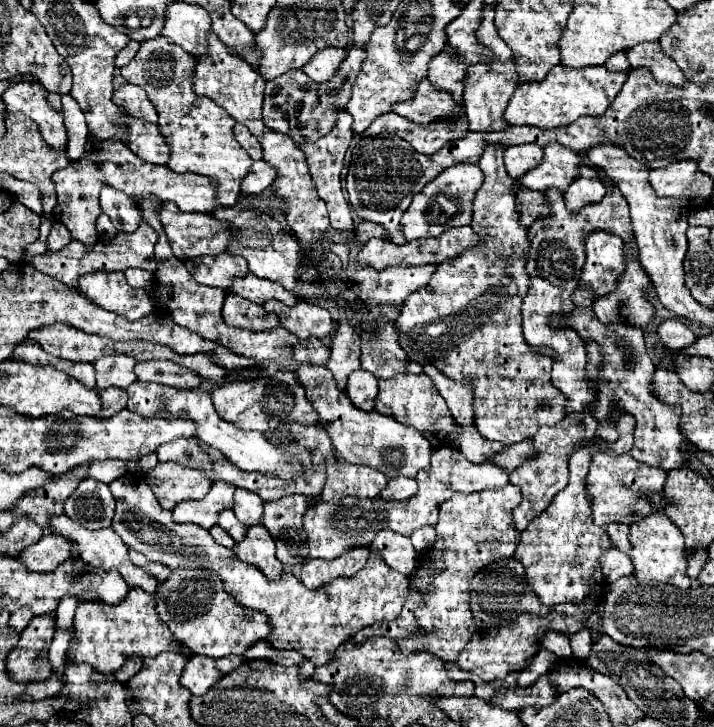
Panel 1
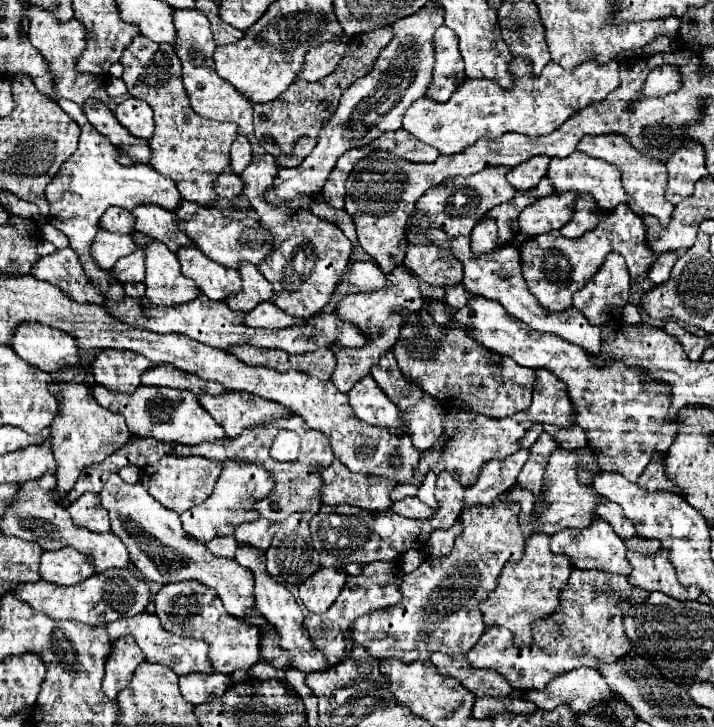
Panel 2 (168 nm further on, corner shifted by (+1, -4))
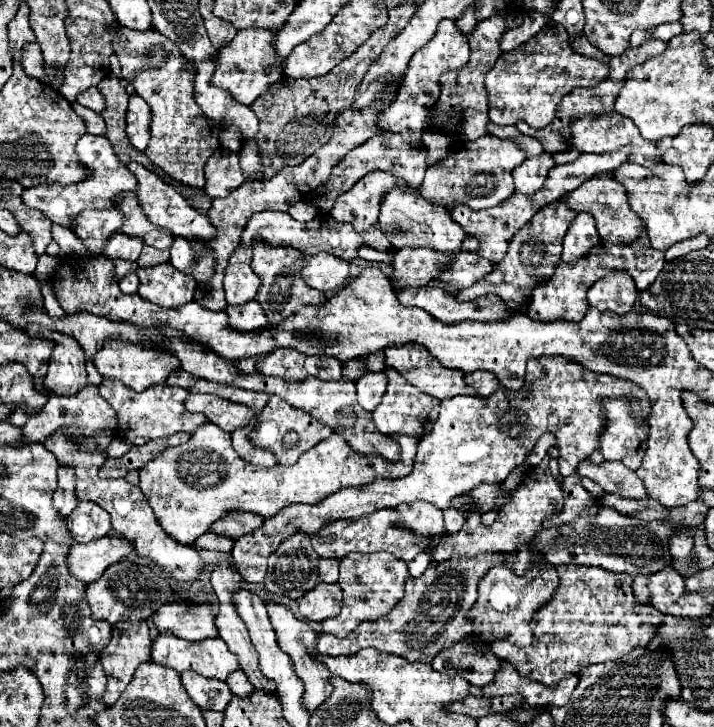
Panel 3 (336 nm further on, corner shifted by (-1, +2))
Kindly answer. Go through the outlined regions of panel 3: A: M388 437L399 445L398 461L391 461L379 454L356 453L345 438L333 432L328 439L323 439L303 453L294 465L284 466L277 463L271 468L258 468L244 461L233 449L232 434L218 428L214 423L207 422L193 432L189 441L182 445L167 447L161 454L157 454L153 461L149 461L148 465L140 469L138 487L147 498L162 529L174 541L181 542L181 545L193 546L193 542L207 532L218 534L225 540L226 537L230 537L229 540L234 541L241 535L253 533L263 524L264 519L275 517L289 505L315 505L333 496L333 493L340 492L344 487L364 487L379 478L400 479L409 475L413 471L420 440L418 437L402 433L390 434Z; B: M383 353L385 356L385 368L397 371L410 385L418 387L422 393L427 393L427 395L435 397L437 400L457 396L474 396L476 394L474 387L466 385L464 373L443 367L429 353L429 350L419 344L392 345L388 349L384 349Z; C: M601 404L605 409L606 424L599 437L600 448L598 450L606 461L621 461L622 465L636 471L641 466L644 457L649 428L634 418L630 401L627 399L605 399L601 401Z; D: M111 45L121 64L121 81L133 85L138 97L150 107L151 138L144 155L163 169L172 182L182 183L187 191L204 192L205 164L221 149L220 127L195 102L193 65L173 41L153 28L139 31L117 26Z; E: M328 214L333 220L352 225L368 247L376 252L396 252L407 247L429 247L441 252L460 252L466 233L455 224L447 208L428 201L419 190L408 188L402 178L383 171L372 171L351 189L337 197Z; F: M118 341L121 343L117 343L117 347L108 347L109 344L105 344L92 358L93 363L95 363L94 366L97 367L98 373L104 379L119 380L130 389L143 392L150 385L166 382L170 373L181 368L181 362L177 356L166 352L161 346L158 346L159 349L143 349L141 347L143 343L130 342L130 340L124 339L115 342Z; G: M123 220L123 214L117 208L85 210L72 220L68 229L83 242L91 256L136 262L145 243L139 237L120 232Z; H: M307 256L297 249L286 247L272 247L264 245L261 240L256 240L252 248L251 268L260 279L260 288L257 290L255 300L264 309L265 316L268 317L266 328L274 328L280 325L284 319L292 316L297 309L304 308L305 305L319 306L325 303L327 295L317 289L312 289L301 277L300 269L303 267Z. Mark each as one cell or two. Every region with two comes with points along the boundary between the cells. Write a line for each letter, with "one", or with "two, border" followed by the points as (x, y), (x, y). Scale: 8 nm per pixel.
A: two, border (264, 518), (255, 512), (230, 510), (223, 514), (208, 529), (209, 531)
B: one
C: one
D: one
E: two, border (407, 188), (392, 187), (380, 201), (377, 222), (380, 230), (387, 238), (391, 249)
F: one
G: two, border (119, 232), (115, 232), (106, 241), (100, 253), (101, 255)
H: one

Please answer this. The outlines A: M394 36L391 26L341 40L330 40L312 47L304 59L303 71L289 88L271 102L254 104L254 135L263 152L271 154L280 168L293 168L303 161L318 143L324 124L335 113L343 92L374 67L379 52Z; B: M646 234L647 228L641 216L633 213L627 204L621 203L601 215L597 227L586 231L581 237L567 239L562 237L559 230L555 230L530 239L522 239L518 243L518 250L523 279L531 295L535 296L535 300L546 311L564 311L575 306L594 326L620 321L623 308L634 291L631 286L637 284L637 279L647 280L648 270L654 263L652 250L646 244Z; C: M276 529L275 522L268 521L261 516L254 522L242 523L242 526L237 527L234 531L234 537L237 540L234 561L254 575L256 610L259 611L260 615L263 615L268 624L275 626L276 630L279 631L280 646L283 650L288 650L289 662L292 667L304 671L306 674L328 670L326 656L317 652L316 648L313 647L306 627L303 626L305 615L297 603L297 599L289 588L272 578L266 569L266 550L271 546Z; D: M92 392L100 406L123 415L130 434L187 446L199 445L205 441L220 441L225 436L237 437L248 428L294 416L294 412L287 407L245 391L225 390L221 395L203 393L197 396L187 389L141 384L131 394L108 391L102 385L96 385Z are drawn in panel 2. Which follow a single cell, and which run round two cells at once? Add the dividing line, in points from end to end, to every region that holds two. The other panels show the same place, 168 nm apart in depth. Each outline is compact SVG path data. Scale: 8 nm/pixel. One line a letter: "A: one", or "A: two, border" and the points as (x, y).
A: two, border (350, 38), (346, 45), (345, 54), (335, 69), (329, 74), (314, 81), (298, 78)
B: two, border (634, 283), (629, 278), (624, 259), (612, 251), (584, 285), (572, 295), (573, 305)
C: two, border (237, 544), (247, 543), (265, 551)
D: two, border (199, 396), (198, 403), (222, 427), (226, 435)

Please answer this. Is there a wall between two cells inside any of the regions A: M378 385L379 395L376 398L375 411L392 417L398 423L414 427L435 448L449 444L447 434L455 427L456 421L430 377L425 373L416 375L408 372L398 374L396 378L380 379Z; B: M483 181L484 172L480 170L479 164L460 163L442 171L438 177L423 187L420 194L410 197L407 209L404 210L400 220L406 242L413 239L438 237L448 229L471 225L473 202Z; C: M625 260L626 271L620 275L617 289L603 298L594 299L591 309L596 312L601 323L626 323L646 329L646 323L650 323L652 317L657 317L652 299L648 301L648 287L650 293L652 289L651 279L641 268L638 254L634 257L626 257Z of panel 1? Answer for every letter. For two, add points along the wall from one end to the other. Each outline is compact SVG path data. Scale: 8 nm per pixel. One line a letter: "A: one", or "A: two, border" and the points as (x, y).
A: one
B: one
C: one

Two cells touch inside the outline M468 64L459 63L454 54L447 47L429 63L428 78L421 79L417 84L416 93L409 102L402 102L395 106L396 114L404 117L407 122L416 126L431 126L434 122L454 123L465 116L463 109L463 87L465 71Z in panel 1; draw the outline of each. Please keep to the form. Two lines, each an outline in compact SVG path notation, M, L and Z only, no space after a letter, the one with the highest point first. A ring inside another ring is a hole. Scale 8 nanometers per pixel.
M447 47L429 63L428 78L439 90L451 91L458 104L463 104L465 71L468 64L459 63Z
M421 79L409 102L395 106L396 114L416 126L431 126L434 122L454 123L465 116L465 109L454 100L451 91L439 90L429 79Z

